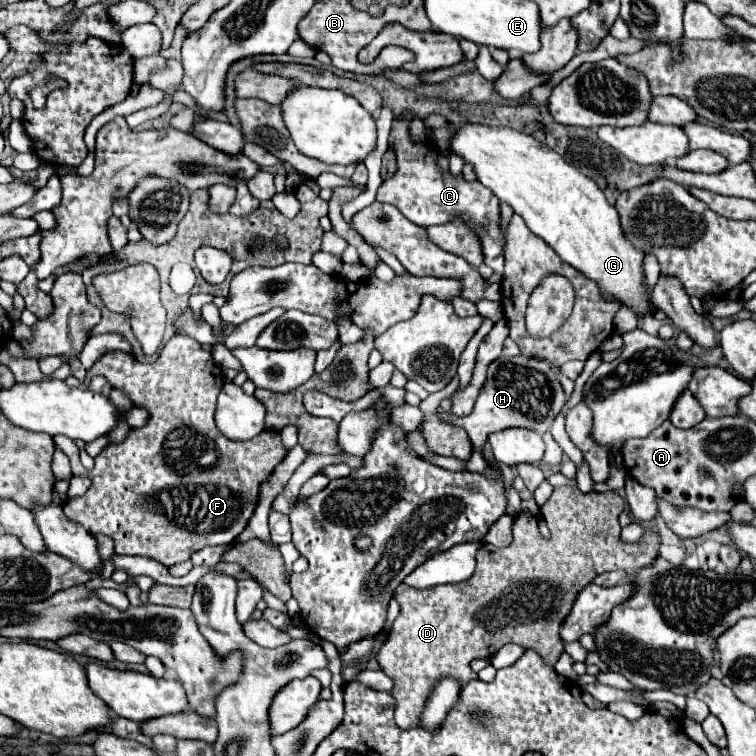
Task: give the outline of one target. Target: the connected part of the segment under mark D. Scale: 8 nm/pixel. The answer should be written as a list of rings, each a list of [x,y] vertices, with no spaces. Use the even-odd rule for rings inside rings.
[[[555,487],[551,499],[543,505],[543,519],[551,531],[553,539],[545,539],[537,529],[537,519],[529,513],[521,513],[513,525],[513,543],[509,547],[493,547],[483,543],[477,555],[477,567],[469,581],[461,583],[447,583],[435,585],[429,589],[413,589],[401,583],[395,591],[395,599],[401,605],[401,613],[393,623],[393,629],[379,651],[379,667],[395,681],[393,697],[397,701],[395,721],[401,729],[413,727],[421,719],[423,705],[429,697],[429,689],[439,681],[441,675],[453,675],[461,681],[461,685],[473,679],[471,661],[473,659],[489,659],[497,649],[507,643],[517,643],[525,649],[537,651],[547,665],[555,665],[561,653],[565,651],[565,643],[561,641],[557,629],[561,621],[565,621],[565,613],[573,607],[573,597],[577,597],[577,589],[581,585],[589,585],[597,575],[623,569],[627,573],[635,573],[645,565],[653,565],[659,553],[659,535],[647,533],[637,543],[623,543],[619,533],[619,513],[623,511],[623,499],[617,491],[603,491],[603,493],[581,493],[575,487]],[[579,507],[581,513],[589,513],[587,521],[581,521],[579,533],[571,537],[555,539],[559,535],[567,535],[577,527],[579,521]]]

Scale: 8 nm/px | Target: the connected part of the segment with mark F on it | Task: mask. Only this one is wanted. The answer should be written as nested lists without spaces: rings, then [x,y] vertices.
[[[181,333],[173,335],[171,341],[163,345],[159,357],[157,357],[153,363],[139,363],[135,357],[131,357],[131,355],[127,355],[127,353],[111,351],[111,353],[105,353],[105,355],[93,365],[93,369],[89,369],[89,373],[87,373],[85,378],[85,387],[89,385],[89,381],[91,381],[93,375],[105,375],[107,381],[109,381],[113,387],[123,389],[123,391],[131,397],[131,401],[133,401],[135,405],[145,407],[145,409],[149,411],[149,421],[147,421],[147,425],[141,427],[141,429],[131,429],[131,433],[127,435],[127,439],[125,439],[121,445],[107,445],[107,447],[95,457],[95,467],[93,467],[91,471],[85,471],[85,469],[83,469],[79,457],[80,449],[69,437],[61,437],[61,435],[55,437],[57,447],[69,457],[72,475],[89,475],[89,477],[93,479],[91,489],[89,489],[83,497],[69,499],[69,501],[63,505],[65,515],[67,515],[71,521],[81,523],[81,525],[83,525],[89,533],[93,533],[93,535],[95,535],[95,533],[109,535],[109,537],[115,541],[115,551],[117,551],[117,555],[145,555],[145,557],[151,557],[151,559],[163,563],[165,567],[177,565],[177,563],[181,563],[181,561],[187,561],[195,551],[199,551],[199,549],[203,549],[203,547],[233,543],[233,541],[241,535],[241,531],[247,527],[247,523],[249,523],[249,519],[251,519],[251,515],[253,515],[253,511],[255,511],[255,507],[257,507],[261,483],[265,483],[265,481],[269,479],[269,475],[273,473],[275,465],[279,465],[288,453],[288,449],[282,444],[279,431],[265,429],[261,435],[257,435],[257,437],[253,437],[253,439],[249,439],[249,441],[229,441],[227,437],[223,437],[223,435],[219,433],[217,425],[215,425],[215,419],[213,419],[213,415],[215,415],[215,405],[217,405],[217,395],[221,393],[223,383],[225,383],[223,373],[221,373],[221,369],[215,365],[211,353],[203,351],[201,345],[199,345],[193,337],[187,337],[187,335],[181,335]]]

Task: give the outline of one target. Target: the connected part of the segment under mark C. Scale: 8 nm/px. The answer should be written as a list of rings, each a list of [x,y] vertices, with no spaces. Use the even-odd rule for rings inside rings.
[[[405,111],[401,117],[393,121],[389,147],[397,155],[397,173],[383,181],[377,191],[379,203],[395,205],[409,221],[421,227],[443,225],[453,219],[461,219],[467,223],[481,241],[483,261],[495,271],[503,273],[503,247],[505,247],[505,227],[501,227],[499,217],[499,199],[479,181],[465,181],[463,175],[451,175],[449,171],[439,171],[437,167],[437,149],[427,143],[415,143],[409,135],[409,123],[413,115]]]

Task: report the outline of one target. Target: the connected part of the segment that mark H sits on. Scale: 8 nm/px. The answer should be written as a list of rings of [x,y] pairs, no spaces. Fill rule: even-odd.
[[[517,355],[517,357],[499,357],[489,365],[487,381],[477,397],[471,415],[459,418],[447,412],[438,415],[451,425],[465,427],[473,443],[473,449],[481,453],[481,447],[484,446],[489,433],[497,433],[509,427],[523,427],[537,431],[541,435],[547,433],[553,425],[553,419],[561,413],[565,401],[567,397],[563,393],[563,387],[547,361]]]

